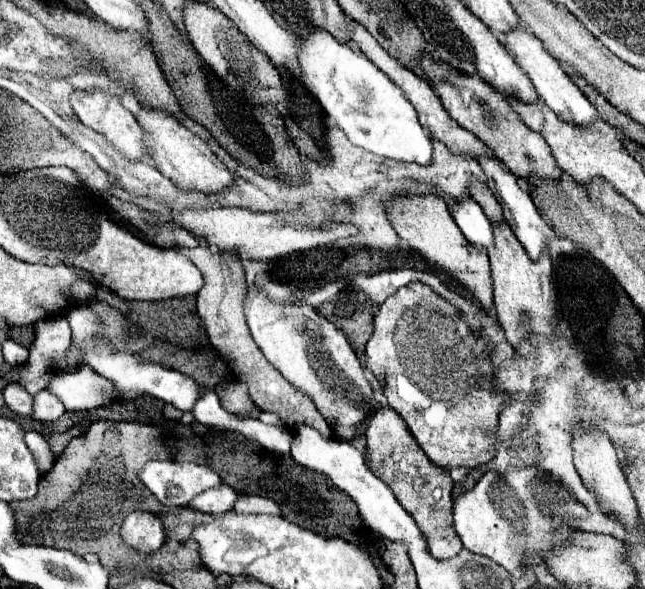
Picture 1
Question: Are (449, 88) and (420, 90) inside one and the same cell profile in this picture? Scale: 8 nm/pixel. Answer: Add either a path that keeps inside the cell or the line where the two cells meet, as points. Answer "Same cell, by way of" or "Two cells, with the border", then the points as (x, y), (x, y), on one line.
Two cells, with the border (426, 79), (431, 82), (432, 89), (441, 99), (449, 116), (456, 120), (461, 128), (477, 136)

